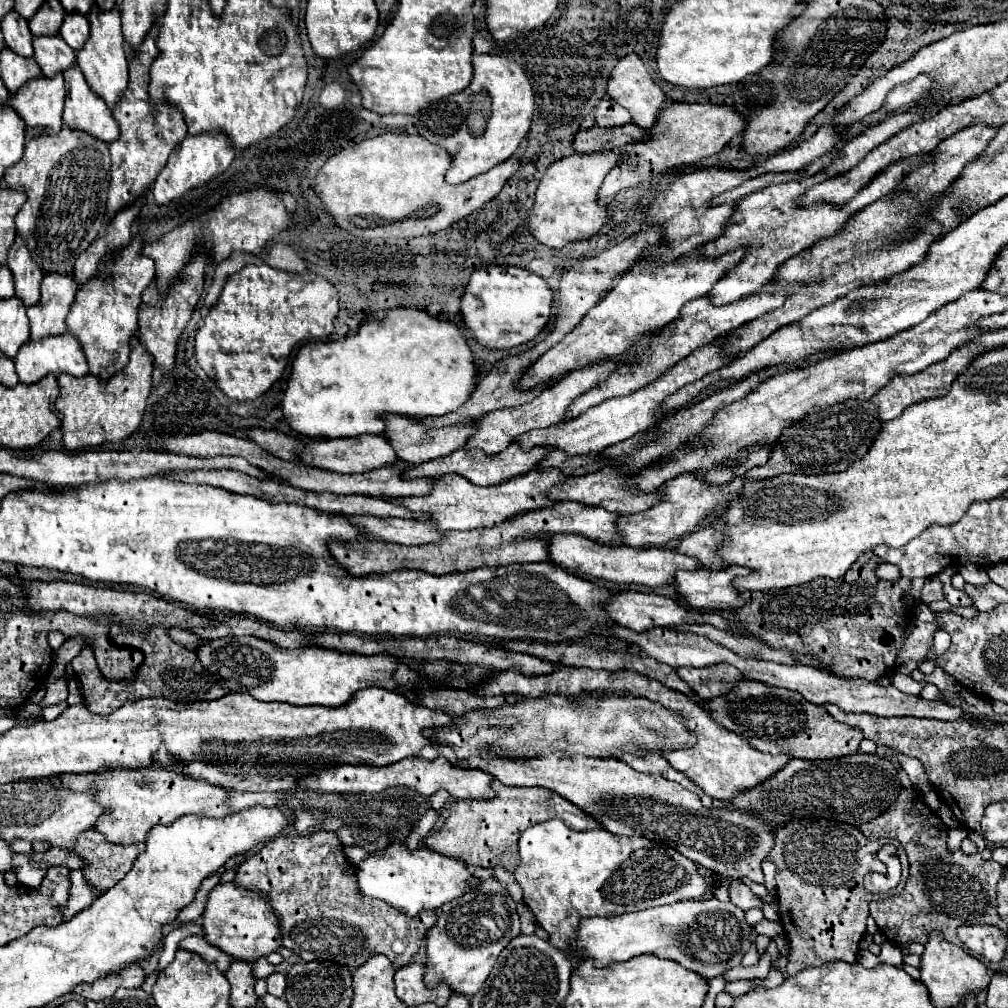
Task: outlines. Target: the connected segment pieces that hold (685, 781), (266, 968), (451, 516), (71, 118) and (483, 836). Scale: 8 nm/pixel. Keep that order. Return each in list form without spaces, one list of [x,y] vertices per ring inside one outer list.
[[[623,754],[623,760],[637,772],[645,772],[645,774],[659,774],[667,780],[673,780],[673,782],[679,782],[681,786],[685,786],[687,790],[695,792],[701,802],[707,806],[707,808],[719,808],[721,802],[719,800],[713,800],[711,796],[707,796],[699,786],[695,786],[685,774],[679,774],[661,754],[645,754],[645,756],[635,756],[635,754]]]
[[[257,958],[257,960],[253,960],[251,964],[253,964],[253,976],[255,976],[255,978],[267,978],[269,974],[275,972],[275,966],[269,964],[265,958]]]
[[[531,470],[529,474],[509,478],[509,482],[493,484],[493,486],[475,486],[467,478],[461,478],[457,474],[443,474],[441,478],[433,478],[433,492],[423,496],[409,496],[409,498],[385,498],[389,502],[399,502],[411,512],[425,512],[431,516],[431,520],[437,524],[437,530],[449,532],[449,530],[473,530],[481,526],[495,526],[503,524],[511,516],[527,510],[537,510],[551,506],[553,502],[545,496],[545,492],[567,480],[559,470]]]
[[[73,64],[69,70],[65,70],[63,76],[67,86],[63,122],[71,128],[89,132],[95,138],[105,140],[107,144],[119,138],[119,126],[111,114],[111,108],[105,106],[105,102],[101,102],[97,94],[93,94],[91,86],[81,74],[81,68]]]
[[[497,782],[497,790],[493,792],[495,796],[491,800],[447,802],[441,810],[437,810],[439,818],[443,818],[443,826],[423,836],[421,846],[433,848],[445,856],[461,858],[471,866],[503,866],[507,872],[513,872],[517,866],[517,840],[529,826],[551,818],[561,818],[573,830],[599,828],[599,824],[589,814],[547,788],[513,788]]]

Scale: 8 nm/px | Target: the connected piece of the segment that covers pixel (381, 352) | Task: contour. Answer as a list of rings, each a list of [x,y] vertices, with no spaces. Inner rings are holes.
[[[391,308],[383,320],[365,322],[353,336],[321,342],[313,340],[299,348],[291,378],[283,398],[283,414],[289,426],[313,438],[353,438],[361,434],[381,434],[385,422],[381,414],[399,414],[409,418],[443,416],[469,398],[477,384],[475,354],[471,352],[461,328],[453,322],[439,320],[427,310]]]

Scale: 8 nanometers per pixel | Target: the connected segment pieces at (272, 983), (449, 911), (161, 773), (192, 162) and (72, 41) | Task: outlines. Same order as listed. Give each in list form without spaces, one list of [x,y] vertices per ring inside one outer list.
[[[273,974],[273,976],[269,976],[267,986],[269,986],[269,994],[281,998],[281,996],[285,994],[285,976],[283,976],[283,974]]]
[[[495,878],[481,880],[477,890],[463,894],[439,910],[439,918],[427,934],[425,986],[431,990],[439,984],[447,984],[455,994],[477,994],[501,950],[519,936],[519,932],[519,916],[509,892]]]
[[[137,768],[137,770],[105,770],[97,774],[63,774],[49,778],[51,784],[69,786],[75,792],[83,792],[89,786],[97,788],[97,800],[107,808],[107,812],[97,820],[95,830],[107,836],[109,842],[135,844],[145,842],[147,832],[161,824],[171,824],[175,818],[185,814],[203,816],[227,816],[233,814],[229,806],[229,790],[213,786],[207,780],[197,780],[181,772],[167,768]]]
[[[213,132],[213,134],[187,134],[177,150],[173,150],[173,154],[169,156],[169,162],[165,164],[165,170],[161,170],[161,174],[157,176],[157,182],[153,184],[153,196],[157,204],[167,204],[179,196],[183,196],[185,192],[209,182],[211,178],[215,178],[217,174],[225,172],[227,166],[233,162],[235,158],[235,150],[233,150],[233,142],[229,142],[229,138],[225,138],[225,134],[221,132]]]
[[[65,14],[59,34],[73,50],[79,50],[89,38],[89,22],[81,14]]]

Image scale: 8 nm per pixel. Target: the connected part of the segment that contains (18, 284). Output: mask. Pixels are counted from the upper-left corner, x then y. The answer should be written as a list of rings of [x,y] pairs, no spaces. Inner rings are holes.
[[[17,234],[13,248],[9,250],[7,264],[15,278],[15,294],[25,302],[25,306],[35,306],[39,302],[39,284],[43,278],[41,268],[33,262],[25,240]]]

